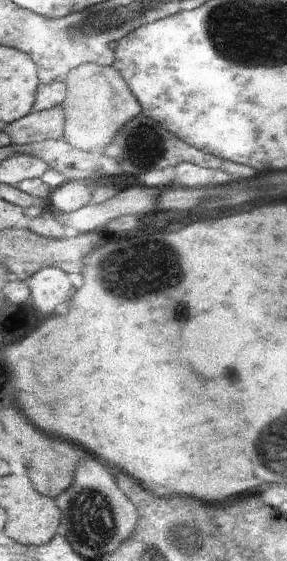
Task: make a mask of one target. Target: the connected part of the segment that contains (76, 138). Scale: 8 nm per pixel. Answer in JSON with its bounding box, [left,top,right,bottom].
[62,63,142,150]

